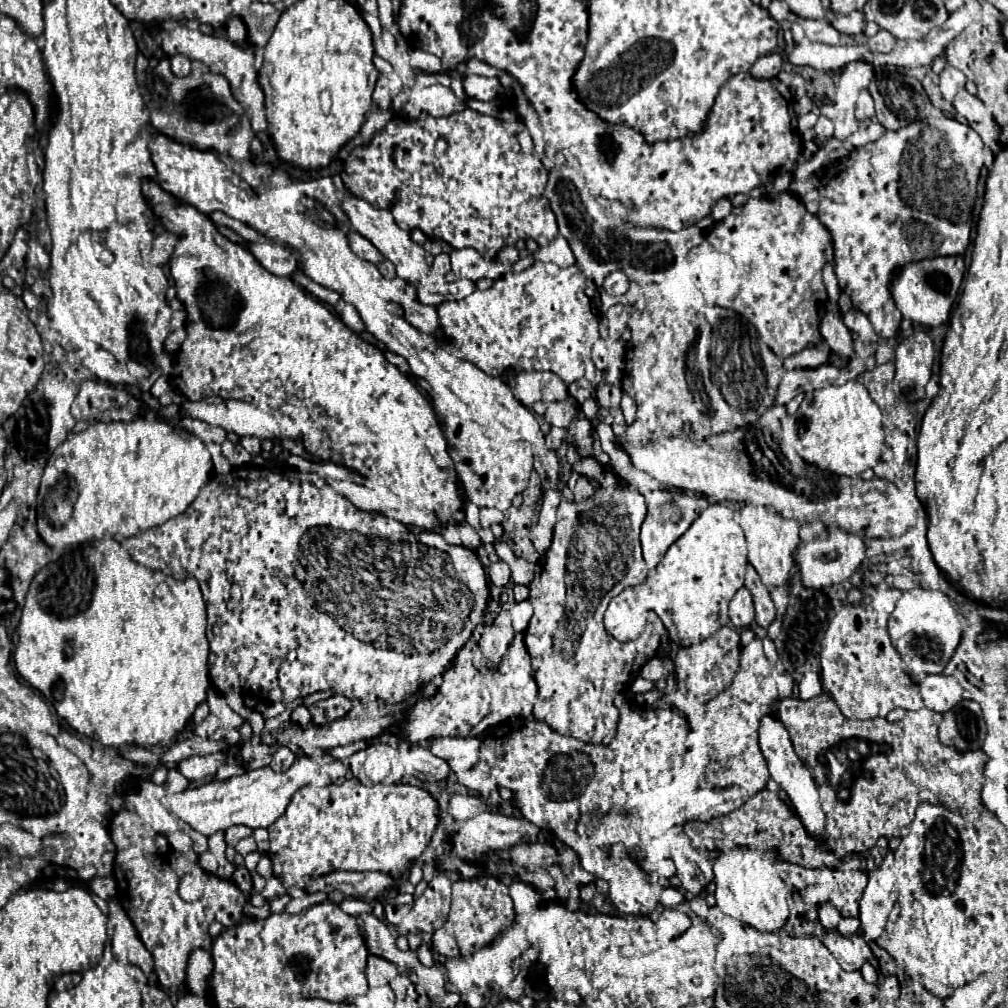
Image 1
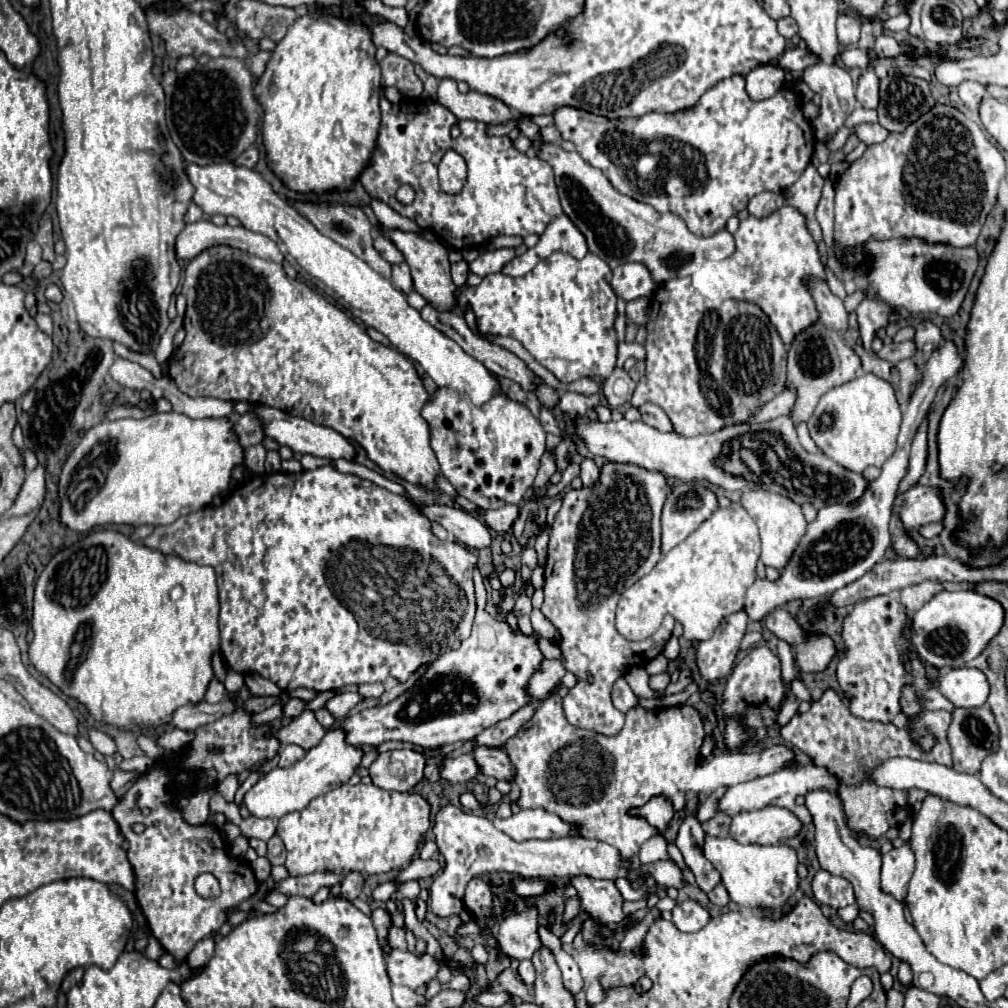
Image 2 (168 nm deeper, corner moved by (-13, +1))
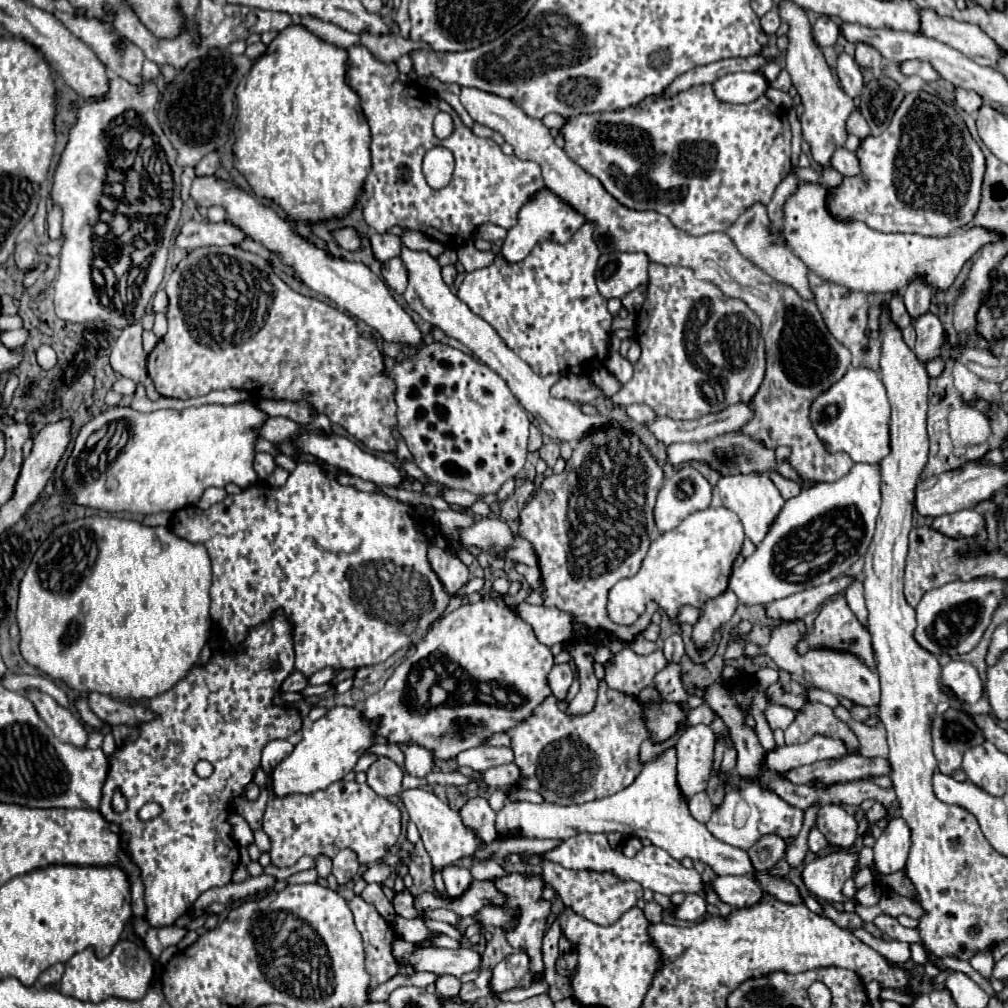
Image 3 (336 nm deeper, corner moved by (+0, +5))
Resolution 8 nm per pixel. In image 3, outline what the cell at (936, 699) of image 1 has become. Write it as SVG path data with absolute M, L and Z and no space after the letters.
M951 660L943 666L941 684L949 686L953 696L965 704L975 704L983 696L983 682L973 664Z

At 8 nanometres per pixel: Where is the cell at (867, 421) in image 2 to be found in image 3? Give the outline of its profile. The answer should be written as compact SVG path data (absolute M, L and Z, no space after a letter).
M849 368L837 384L833 384L827 392L813 400L811 422L829 452L847 452L853 462L879 464L889 454L889 400L881 382L881 374L869 368Z

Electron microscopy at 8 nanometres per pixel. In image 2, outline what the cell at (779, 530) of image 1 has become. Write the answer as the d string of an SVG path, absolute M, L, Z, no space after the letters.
M744 490L740 504L752 516L752 520L758 524L760 540L762 540L762 556L760 556L760 560L766 566L772 566L778 572L782 572L782 568L786 568L786 564L794 556L802 536L806 534L806 524L808 522L804 518L800 506L794 504L786 496L772 494L772 492L766 492L766 490Z

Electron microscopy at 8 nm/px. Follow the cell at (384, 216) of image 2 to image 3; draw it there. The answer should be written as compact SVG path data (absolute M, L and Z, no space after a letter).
M405 230L405 234L401 236L403 244L407 248L413 248L413 250L419 250L419 252L429 252L433 258L437 258L439 254L445 252L445 246L443 244L437 244L437 240L429 240L425 234L421 232L413 232L413 230Z

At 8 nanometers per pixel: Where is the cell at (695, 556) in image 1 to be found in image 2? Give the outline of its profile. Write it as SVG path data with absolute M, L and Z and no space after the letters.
M730 504L728 508L716 510L708 520L704 520L698 530L694 530L684 542L680 542L676 548L672 548L668 554L662 556L662 560L654 566L650 574L646 574L642 580L638 580L634 586L630 586L616 608L616 630L632 642L650 638L662 618L666 614L672 614L676 622L684 626L684 638L690 642L702 642L708 640L714 634L714 628L718 624L744 608L744 594L750 584L754 584L756 576L756 564L760 560L760 536L758 526L748 516L748 512L740 504Z

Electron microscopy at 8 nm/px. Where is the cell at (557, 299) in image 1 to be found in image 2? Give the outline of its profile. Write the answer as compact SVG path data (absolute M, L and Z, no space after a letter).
M554 252L550 258L540 260L532 272L520 278L504 274L490 274L478 286L468 286L458 296L458 310L472 308L476 326L482 336L510 336L516 338L536 362L548 368L560 382L570 384L580 378L600 376L608 378L616 366L616 294L610 288L610 268L596 254L586 254L582 260L564 252Z

